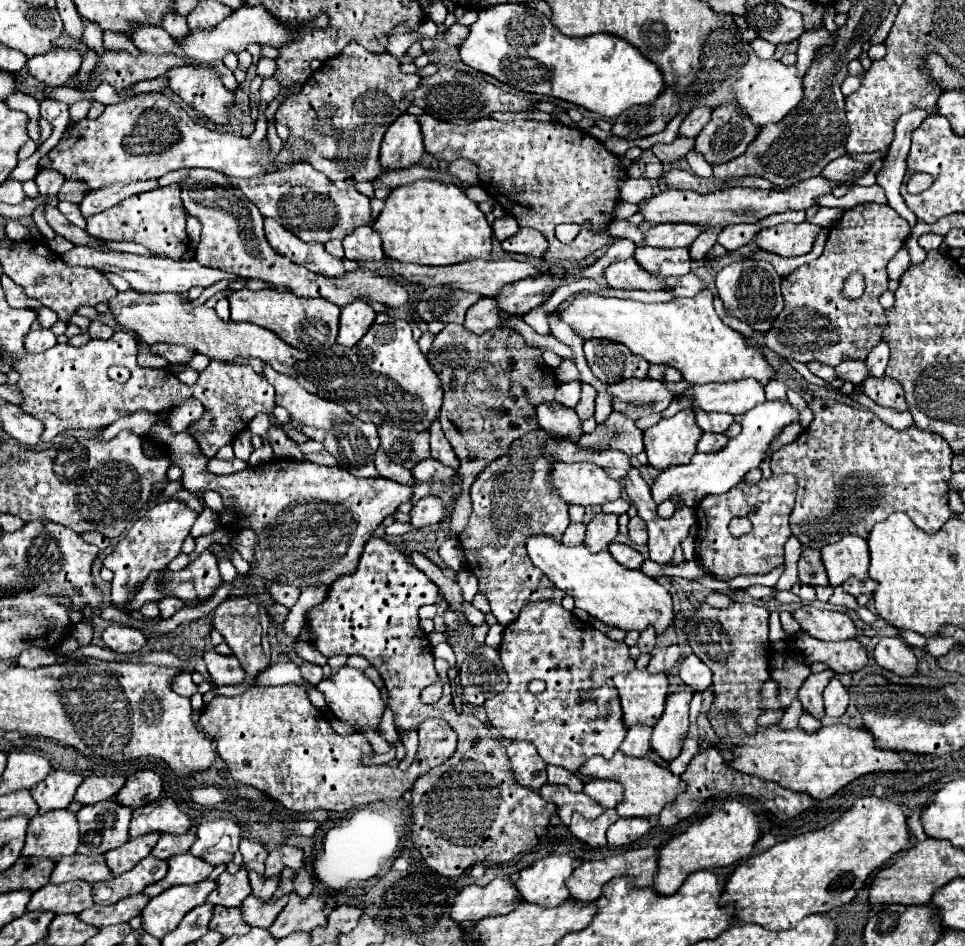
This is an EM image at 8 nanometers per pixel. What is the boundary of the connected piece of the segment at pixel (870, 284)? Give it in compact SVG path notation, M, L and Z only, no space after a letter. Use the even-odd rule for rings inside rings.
M860 204L852 210L846 210L842 220L838 220L832 226L832 234L828 236L824 254L814 262L800 266L798 270L794 270L782 280L782 294L786 306L776 318L772 330L764 334L764 344L776 354L780 354L782 358L794 358L796 362L804 362L804 364L816 360L828 366L836 366L844 360L864 360L868 352L876 344L880 344L880 334L886 324L884 308L878 302L880 294L888 290L886 264L904 246L908 234L910 234L910 224L902 216L898 216L898 212L892 210L888 204L886 206ZM852 272L860 272L866 278L866 290L858 300L842 298L842 284Z

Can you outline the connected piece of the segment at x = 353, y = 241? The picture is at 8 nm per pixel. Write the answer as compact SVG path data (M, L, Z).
M360 226L354 230L354 234L344 238L344 256L348 260L356 262L378 262L384 260L382 252L382 240L380 234L376 234L370 226Z

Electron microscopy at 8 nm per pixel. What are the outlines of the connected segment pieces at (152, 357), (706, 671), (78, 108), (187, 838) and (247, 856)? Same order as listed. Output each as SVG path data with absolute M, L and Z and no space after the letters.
M138 340L138 366L140 368L166 368L168 362L156 354L150 352L150 346L144 346L144 342Z
M690 654L688 658L682 660L678 676L680 676L680 680L684 684L692 686L694 692L704 692L712 684L712 672L710 672L710 668L698 656L694 656L694 654Z
M80 100L80 102L74 102L72 106L70 106L70 120L72 122L80 122L82 118L86 118L86 112L88 112L88 108L90 108L90 100Z
M186 832L186 834L180 834L180 836L162 834L160 840L158 840L158 844L152 850L152 856L160 858L160 860L168 860L170 856L184 854L184 852L190 850L190 846L194 844L194 840L196 840L194 832Z
M244 838L240 842L240 854L244 858L244 868L248 872L254 870L260 876L264 874L264 862L266 862L268 850L266 850L266 846L260 840L248 840L248 838Z

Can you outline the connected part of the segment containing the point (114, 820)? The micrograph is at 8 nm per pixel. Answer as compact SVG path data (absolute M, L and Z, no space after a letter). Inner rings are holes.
M114 798L92 806L82 806L76 816L80 830L80 846L76 854L106 854L128 840L132 810L120 806Z

